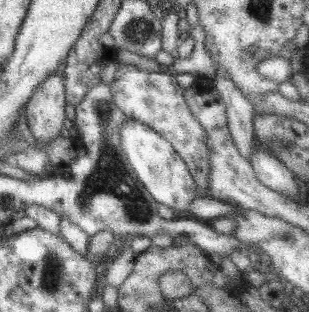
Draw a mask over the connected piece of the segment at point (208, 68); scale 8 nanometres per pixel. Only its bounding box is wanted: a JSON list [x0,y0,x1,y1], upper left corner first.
[168,25,217,79]

